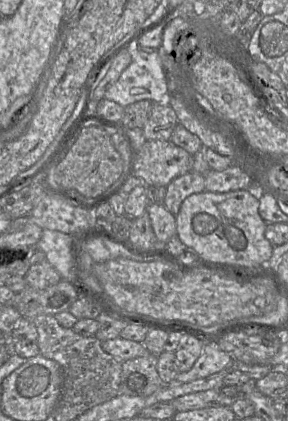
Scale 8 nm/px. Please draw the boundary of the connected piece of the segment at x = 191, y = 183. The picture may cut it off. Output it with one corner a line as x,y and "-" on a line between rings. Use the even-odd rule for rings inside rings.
189,171
167,185
164,206
176,216
188,196
205,191
205,176
196,171

